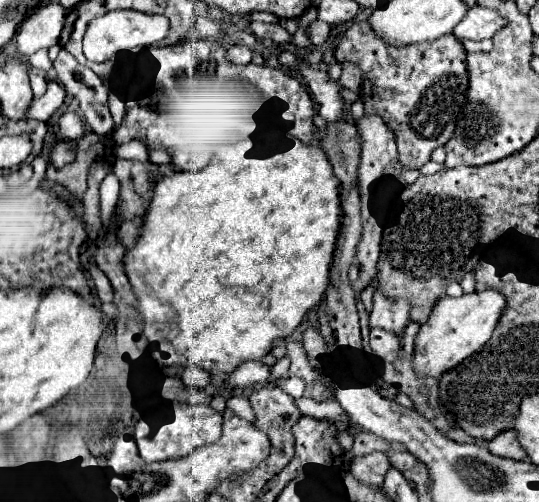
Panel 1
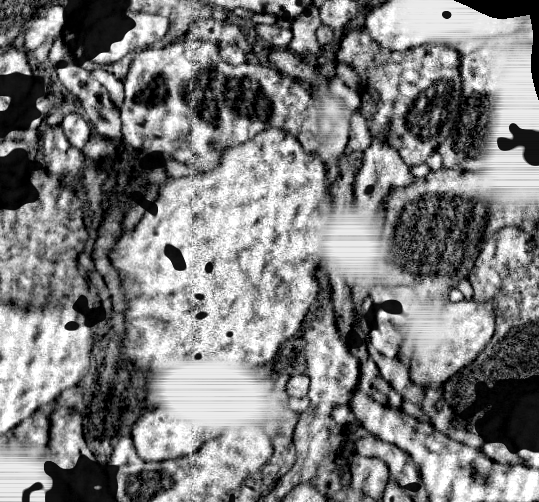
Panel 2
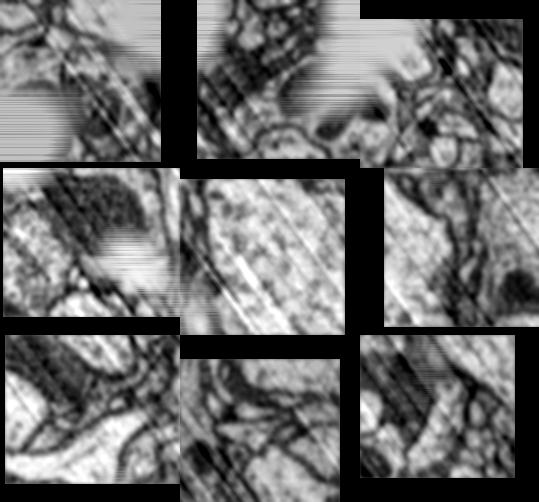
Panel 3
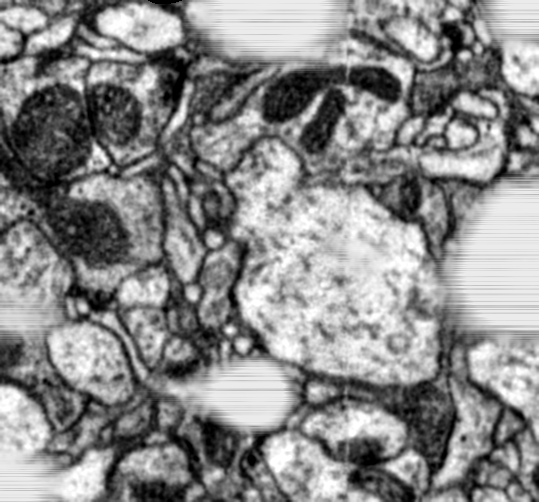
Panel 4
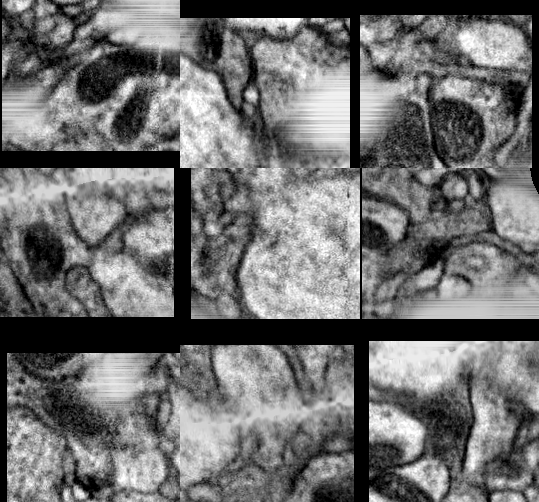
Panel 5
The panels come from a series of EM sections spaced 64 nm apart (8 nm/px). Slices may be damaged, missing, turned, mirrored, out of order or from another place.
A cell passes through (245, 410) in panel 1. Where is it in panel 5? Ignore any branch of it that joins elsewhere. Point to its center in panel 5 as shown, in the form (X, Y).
(93, 219)

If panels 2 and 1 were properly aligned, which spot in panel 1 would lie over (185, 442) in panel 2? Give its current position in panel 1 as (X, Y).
(185, 442)

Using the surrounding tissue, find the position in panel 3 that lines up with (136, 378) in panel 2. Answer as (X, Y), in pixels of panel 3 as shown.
(378, 354)

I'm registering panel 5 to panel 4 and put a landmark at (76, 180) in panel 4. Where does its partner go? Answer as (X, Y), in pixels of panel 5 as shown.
(72, 366)

